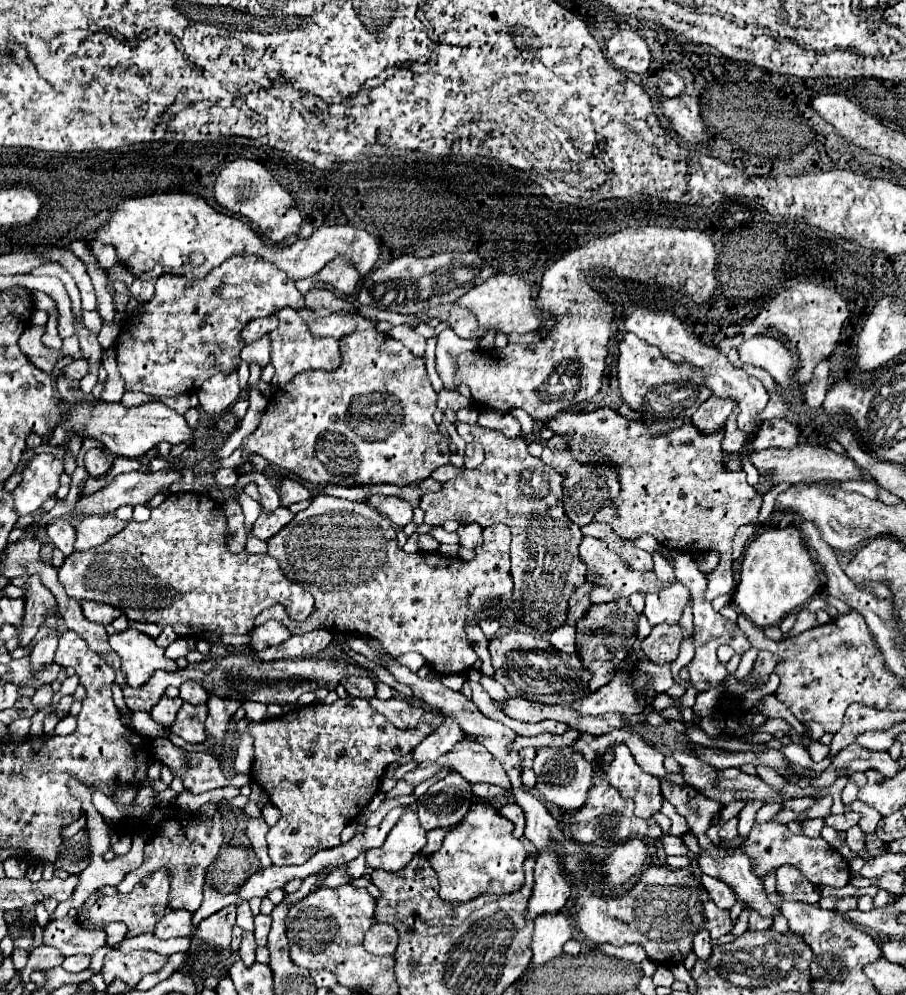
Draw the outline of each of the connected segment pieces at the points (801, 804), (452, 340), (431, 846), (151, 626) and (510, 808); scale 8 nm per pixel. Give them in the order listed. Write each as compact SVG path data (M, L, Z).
M803 797L803 799L789 799L783 803L783 809L791 809L795 811L801 819L805 819L805 811L809 807L813 807L813 803L816 803L815 797Z
M445 329L437 335L437 371L447 391L457 391L457 357L463 351L477 349L477 341L461 339L453 329Z
M449 827L449 829L435 829L435 831L429 831L427 833L427 845L423 847L423 855L425 857L429 857L429 855L433 855L435 851L439 851L439 847L441 847L441 841L443 841L443 837L451 831L451 829L455 829L455 827Z
M129 619L129 625L131 627L135 627L135 629L141 629L141 631L145 631L149 637L159 637L159 633L161 633L161 627L157 625L157 623L145 623L145 621L133 621L133 619Z
M507 803L507 805L499 807L497 811L515 825L515 837L521 837L523 829L525 829L525 813L523 813L523 809L517 803Z

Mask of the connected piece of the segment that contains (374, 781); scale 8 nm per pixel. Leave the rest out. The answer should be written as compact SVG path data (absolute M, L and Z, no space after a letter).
M337 699L333 705L311 705L311 707L295 707L289 713L279 717L269 717L261 723L255 723L247 717L239 719L233 733L233 743L227 747L227 755L233 759L243 735L243 729L253 737L255 759L251 765L251 777L261 785L269 801L281 811L281 819L269 829L269 857L273 865L299 865L311 859L315 851L329 849L341 845L341 831L349 825L369 801L379 793L385 769L407 755L413 747L417 747L429 733L433 733L441 725L441 717L433 713L425 713L421 723L415 729L399 731L393 723L389 723L381 713L377 713L365 699Z

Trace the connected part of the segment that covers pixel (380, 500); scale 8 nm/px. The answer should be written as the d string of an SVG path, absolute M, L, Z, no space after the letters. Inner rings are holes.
M369 495L367 503L375 507L379 513L387 515L393 525L405 527L413 519L413 507L405 499L399 497L385 497L385 495Z

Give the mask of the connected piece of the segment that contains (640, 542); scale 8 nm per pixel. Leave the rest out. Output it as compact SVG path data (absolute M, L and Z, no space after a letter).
M644 535L639 537L633 541L633 544L636 547L639 547L649 553L653 553L655 551L659 551L663 548L661 544L659 544L653 537Z

